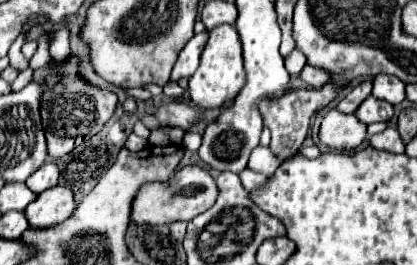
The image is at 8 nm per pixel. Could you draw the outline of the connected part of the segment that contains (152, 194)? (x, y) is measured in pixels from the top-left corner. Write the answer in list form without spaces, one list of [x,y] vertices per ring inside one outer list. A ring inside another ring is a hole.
[[[184,166],[180,168],[170,180],[166,182],[152,182],[152,184],[144,184],[144,188],[140,188],[140,192],[134,198],[132,204],[132,220],[136,224],[172,224],[176,220],[192,220],[194,216],[206,212],[218,196],[218,188],[216,188],[216,180],[202,170],[200,166]]]

